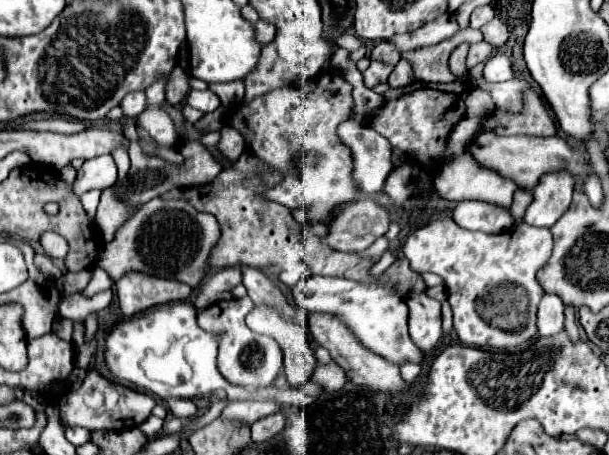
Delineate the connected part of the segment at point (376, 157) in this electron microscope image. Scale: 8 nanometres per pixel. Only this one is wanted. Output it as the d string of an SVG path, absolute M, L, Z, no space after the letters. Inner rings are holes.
M338 49L336 51L336 67L340 67L344 71L344 79L354 85L354 113L348 121L344 121L340 127L338 127L338 135L342 137L342 141L352 149L354 153L354 179L356 179L356 185L358 185L358 191L360 193L372 193L382 191L384 189L384 183L386 183L386 177L394 171L394 163L392 163L392 155L390 155L390 143L376 131L372 131L372 127L368 127L368 121L370 117L376 113L376 109L384 103L382 95L374 93L372 89L366 89L364 87L364 81L362 81L362 73L356 69L356 65L350 61L350 51L346 49Z

